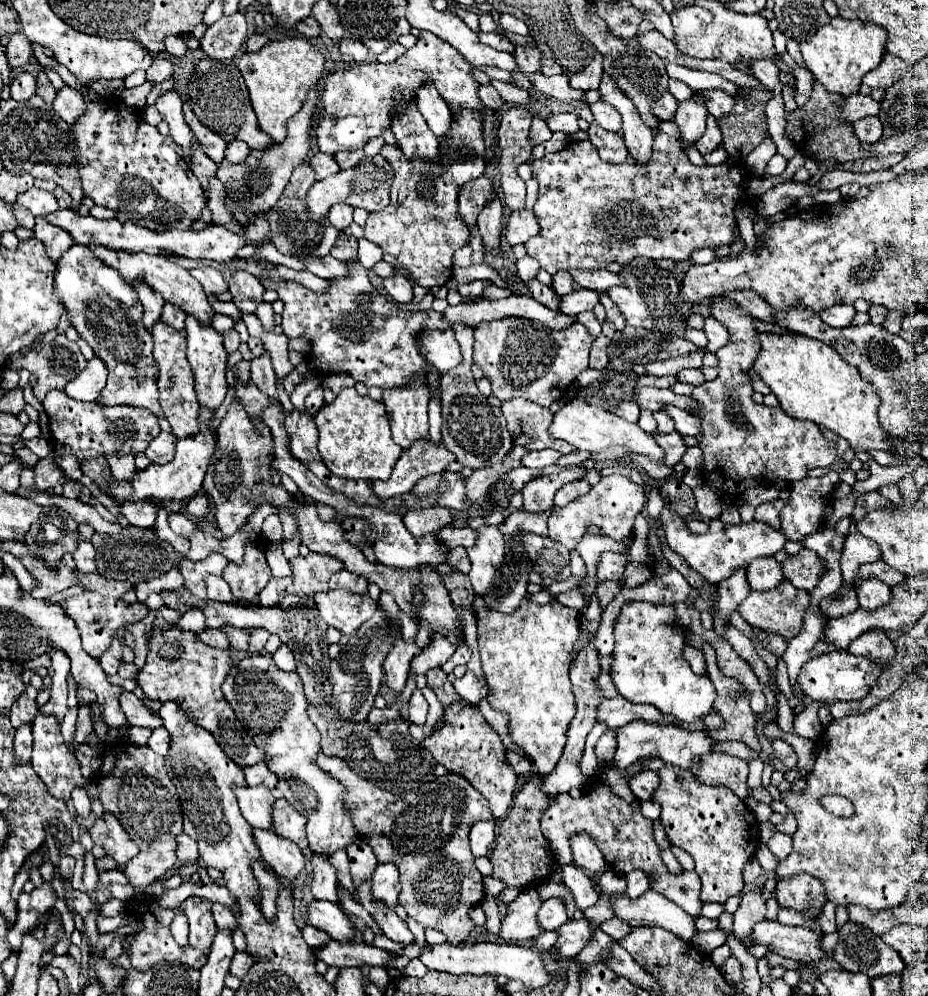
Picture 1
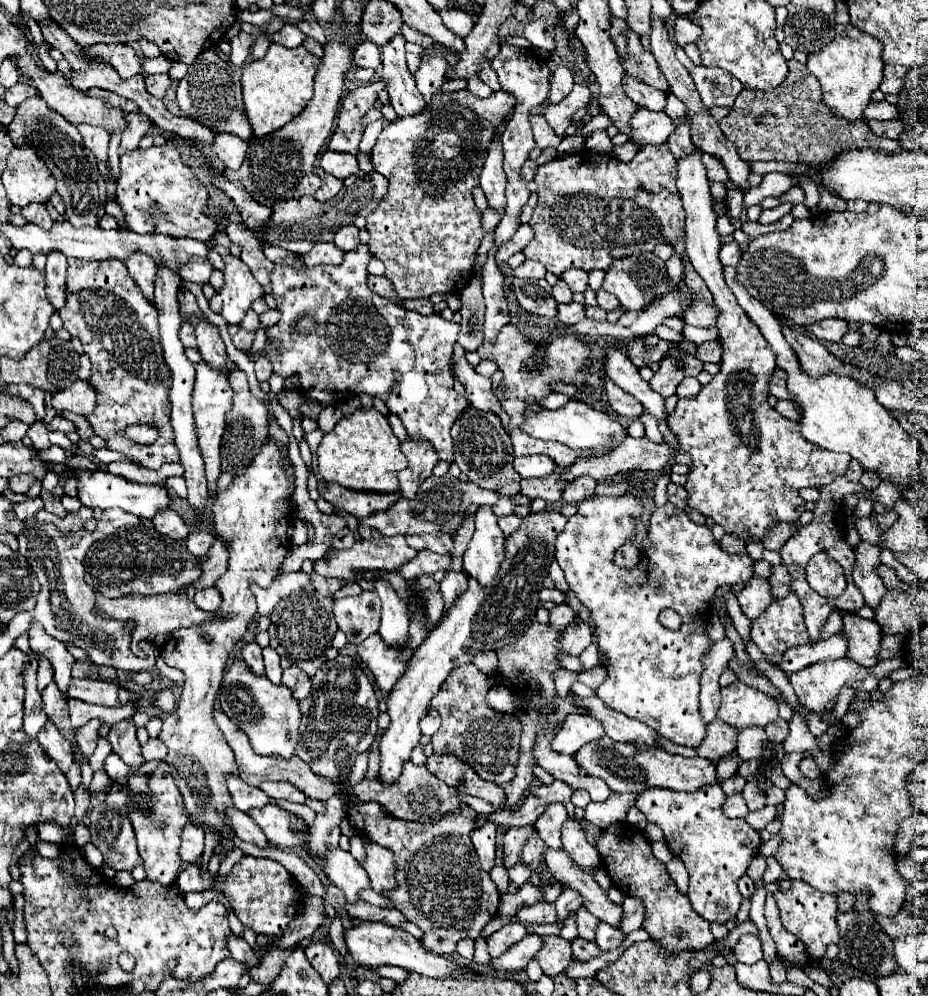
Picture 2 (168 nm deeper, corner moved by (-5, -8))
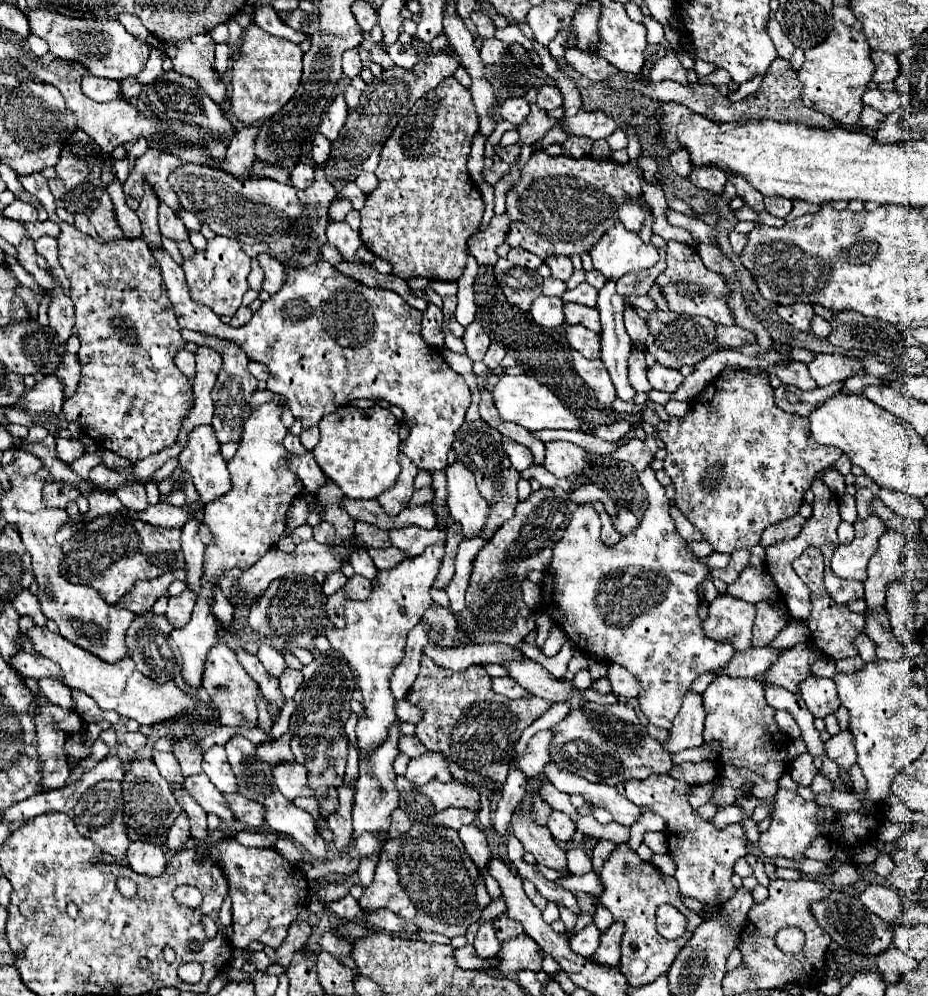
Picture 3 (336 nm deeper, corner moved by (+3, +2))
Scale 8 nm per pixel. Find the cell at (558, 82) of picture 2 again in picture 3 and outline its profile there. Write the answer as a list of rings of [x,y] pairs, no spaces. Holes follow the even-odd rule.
[[[543,85],[537,95],[537,105],[545,111],[551,111],[563,103],[563,95],[557,85]]]

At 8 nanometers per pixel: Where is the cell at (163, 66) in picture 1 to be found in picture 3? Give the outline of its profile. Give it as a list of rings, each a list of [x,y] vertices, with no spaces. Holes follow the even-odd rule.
[[[127,77],[123,79],[123,95],[127,95],[127,99],[137,97],[143,93],[143,85],[135,79],[135,77]]]

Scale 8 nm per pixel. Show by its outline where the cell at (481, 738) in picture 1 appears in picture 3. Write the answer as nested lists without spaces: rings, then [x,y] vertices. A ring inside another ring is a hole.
[[[427,751],[425,755],[421,755],[417,759],[411,759],[405,777],[409,781],[413,781],[415,785],[423,785],[429,779],[439,779],[443,783],[453,781],[447,759],[441,753],[431,753],[431,751]]]

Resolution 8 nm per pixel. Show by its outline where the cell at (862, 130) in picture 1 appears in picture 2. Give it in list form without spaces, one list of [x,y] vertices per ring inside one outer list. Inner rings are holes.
[[[867,121],[869,129],[879,135],[879,137],[889,137],[889,139],[897,139],[899,133],[903,131],[901,121]]]

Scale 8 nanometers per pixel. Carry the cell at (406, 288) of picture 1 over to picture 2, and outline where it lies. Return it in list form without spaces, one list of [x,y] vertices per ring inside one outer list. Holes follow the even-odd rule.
[[[467,89],[453,93],[441,93],[427,105],[427,109],[415,117],[397,119],[387,125],[373,151],[371,161],[375,171],[387,177],[389,191],[385,193],[379,209],[367,215],[369,249],[385,265],[385,277],[391,279],[401,299],[429,297],[433,293],[461,293],[473,273],[475,251],[485,235],[481,213],[475,209],[473,187],[479,185],[479,173],[483,169],[487,147],[493,139],[495,127],[513,111],[515,99],[503,91],[493,93],[487,99],[479,99]]]

